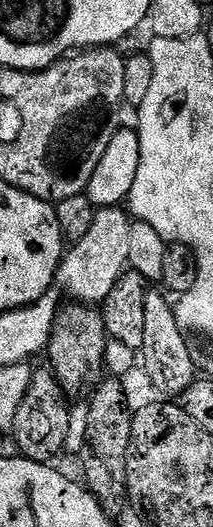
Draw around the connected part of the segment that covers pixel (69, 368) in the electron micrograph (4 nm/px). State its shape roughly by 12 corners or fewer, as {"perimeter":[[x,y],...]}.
{"perimeter":[[96,308],[57,314],[49,357],[66,394],[101,384],[111,338]]}

